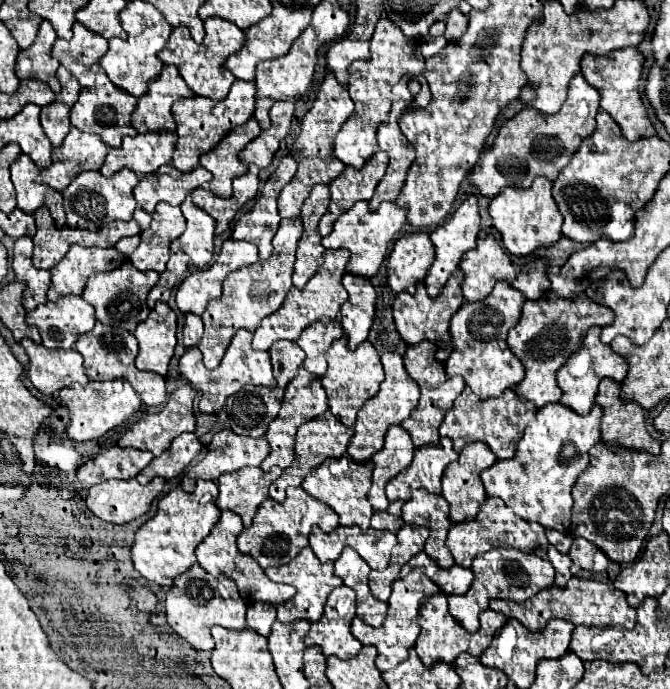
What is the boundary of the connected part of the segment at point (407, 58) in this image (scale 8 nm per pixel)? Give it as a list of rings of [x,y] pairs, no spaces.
[[[381,17],[371,39],[371,59],[354,61],[350,67],[347,89],[355,103],[355,111],[343,123],[335,139],[335,157],[339,157],[345,165],[359,169],[371,155],[375,155],[375,151],[379,149],[375,139],[377,127],[387,119],[393,103],[391,87],[403,75],[419,75],[423,71],[425,57],[421,55],[421,41],[405,37],[395,21],[391,21],[389,17]]]

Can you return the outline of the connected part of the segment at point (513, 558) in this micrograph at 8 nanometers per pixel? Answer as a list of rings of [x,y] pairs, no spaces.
[[[493,549],[485,555],[479,555],[473,563],[473,573],[475,581],[471,589],[465,595],[447,595],[449,599],[449,613],[467,629],[467,631],[477,631],[479,629],[479,613],[489,607],[489,601],[493,597],[501,599],[511,599],[517,603],[527,601],[541,589],[551,587],[555,579],[555,569],[551,567],[551,561],[541,559],[537,555],[529,555],[523,551],[515,549]]]

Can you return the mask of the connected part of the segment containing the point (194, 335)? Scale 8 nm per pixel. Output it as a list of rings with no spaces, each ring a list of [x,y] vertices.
[[[195,313],[185,315],[185,325],[183,325],[183,345],[185,347],[195,347],[203,335],[203,321]]]

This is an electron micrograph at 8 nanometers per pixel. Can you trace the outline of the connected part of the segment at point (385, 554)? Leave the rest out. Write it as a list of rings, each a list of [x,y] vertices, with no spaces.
[[[359,529],[359,541],[354,549],[367,561],[371,569],[383,571],[389,565],[389,557],[391,557],[395,543],[397,543],[397,537],[391,531],[369,529],[369,533],[363,533]]]

